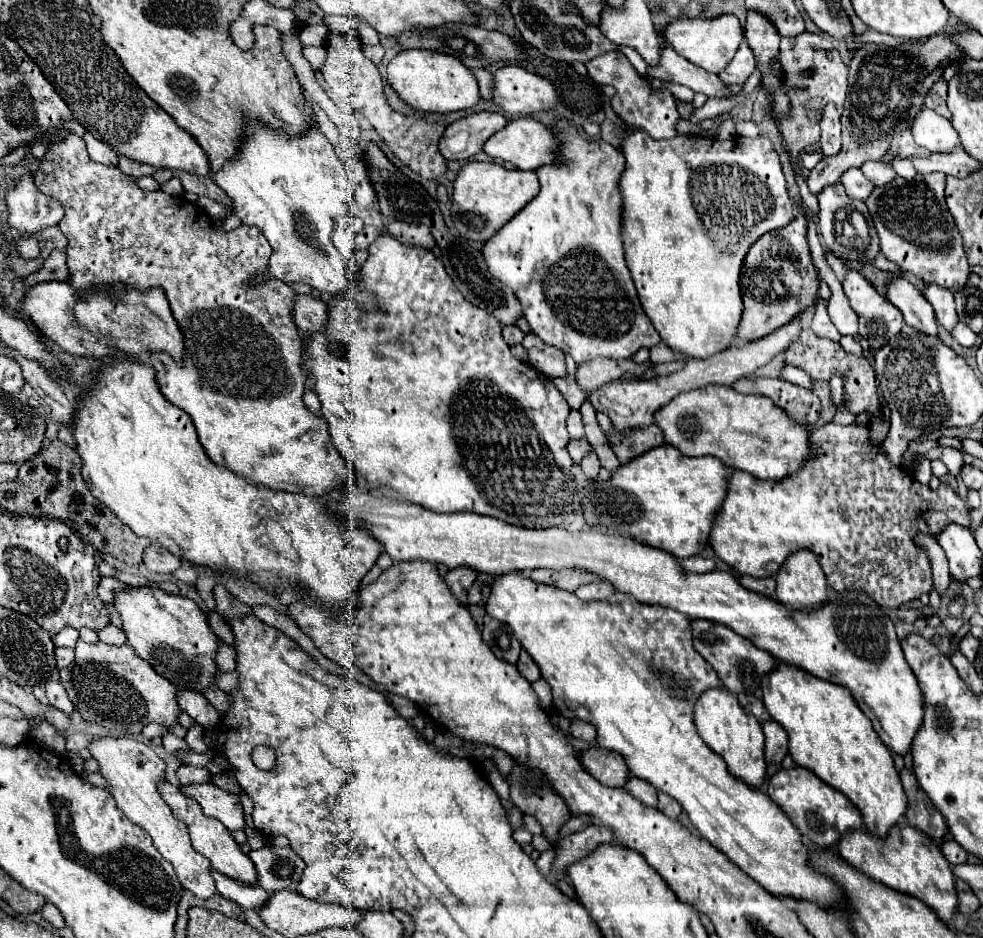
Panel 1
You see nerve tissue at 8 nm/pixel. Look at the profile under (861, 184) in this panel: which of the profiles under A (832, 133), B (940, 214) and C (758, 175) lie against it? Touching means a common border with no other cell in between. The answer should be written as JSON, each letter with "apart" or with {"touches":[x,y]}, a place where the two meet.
{"A":"apart","B":{"touches":[870,194]},"C":"apart"}

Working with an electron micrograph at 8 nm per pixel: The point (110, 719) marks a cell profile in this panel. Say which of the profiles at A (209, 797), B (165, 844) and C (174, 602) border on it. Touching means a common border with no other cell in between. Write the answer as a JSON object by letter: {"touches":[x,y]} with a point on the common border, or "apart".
{"A":"apart","B":{"touches":[122,735]},"C":{"touches":[152,666]}}

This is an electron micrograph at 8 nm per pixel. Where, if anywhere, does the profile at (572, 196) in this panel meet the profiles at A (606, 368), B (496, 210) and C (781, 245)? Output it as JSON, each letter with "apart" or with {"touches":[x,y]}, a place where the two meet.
{"A":{"touches":[598,357]},"B":{"touches":[519,211]},"C":"apart"}

